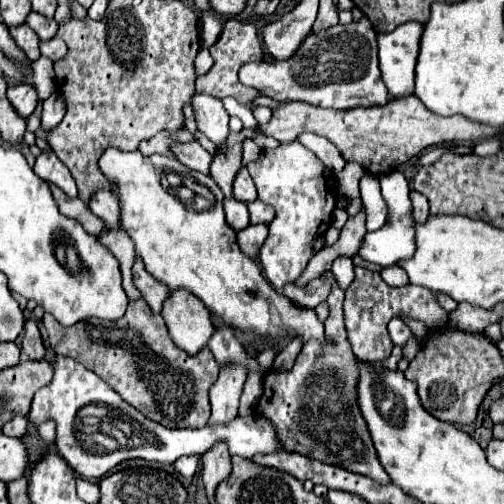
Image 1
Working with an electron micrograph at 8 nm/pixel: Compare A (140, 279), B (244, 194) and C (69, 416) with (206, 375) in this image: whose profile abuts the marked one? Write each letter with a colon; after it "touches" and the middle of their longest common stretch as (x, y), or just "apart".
A: touches (150, 307)
B: apart
C: touches (125, 400)

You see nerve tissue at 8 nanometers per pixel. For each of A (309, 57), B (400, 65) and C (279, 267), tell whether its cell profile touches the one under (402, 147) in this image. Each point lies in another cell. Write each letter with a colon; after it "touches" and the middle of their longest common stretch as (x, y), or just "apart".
A: touches (333, 108)
B: touches (402, 96)
C: touches (288, 142)

